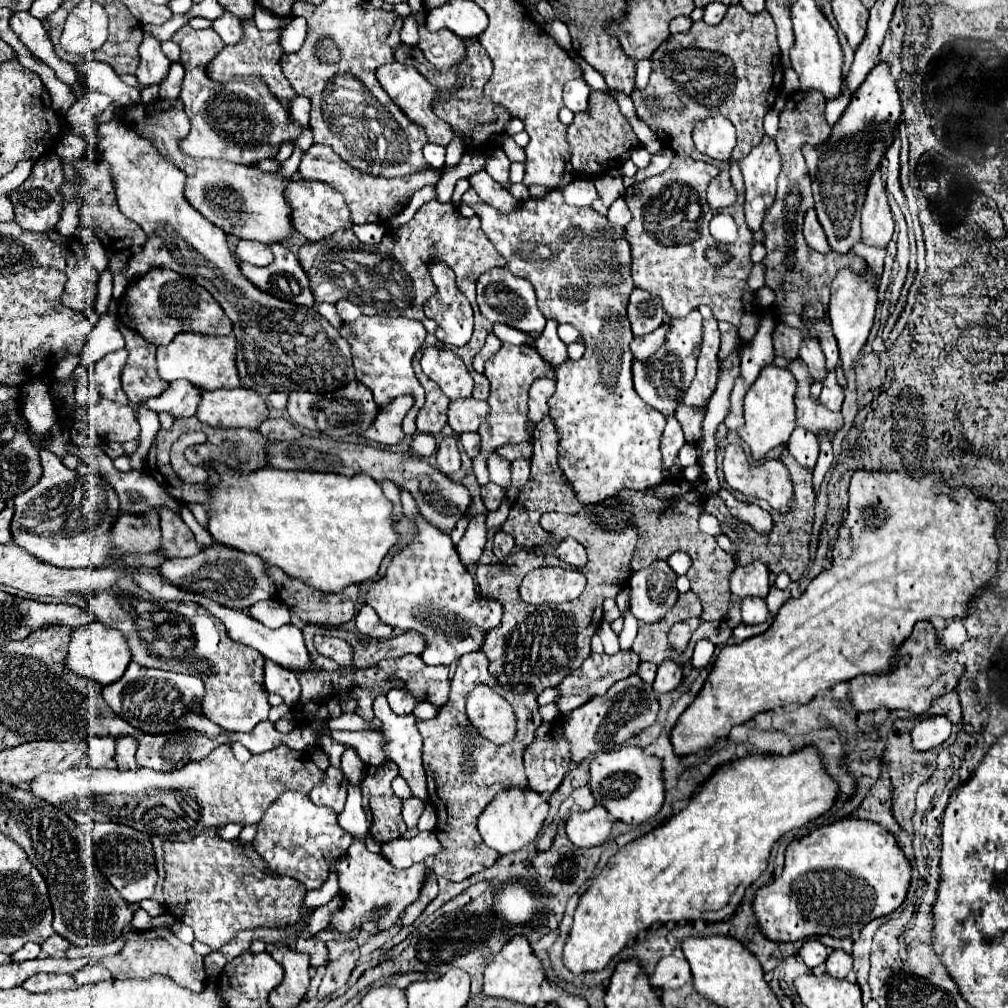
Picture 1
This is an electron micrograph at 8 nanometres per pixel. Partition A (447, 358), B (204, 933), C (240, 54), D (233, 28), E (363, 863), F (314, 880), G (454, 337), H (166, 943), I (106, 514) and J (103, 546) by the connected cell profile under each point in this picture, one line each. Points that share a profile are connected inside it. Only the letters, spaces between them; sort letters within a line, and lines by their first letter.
A
B
C
D
E
F
G
H
I J

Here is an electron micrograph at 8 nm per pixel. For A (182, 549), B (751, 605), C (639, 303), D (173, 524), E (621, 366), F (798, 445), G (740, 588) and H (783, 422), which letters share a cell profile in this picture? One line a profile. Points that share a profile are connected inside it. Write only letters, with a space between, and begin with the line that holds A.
A D
B
C
E
F
G
H

